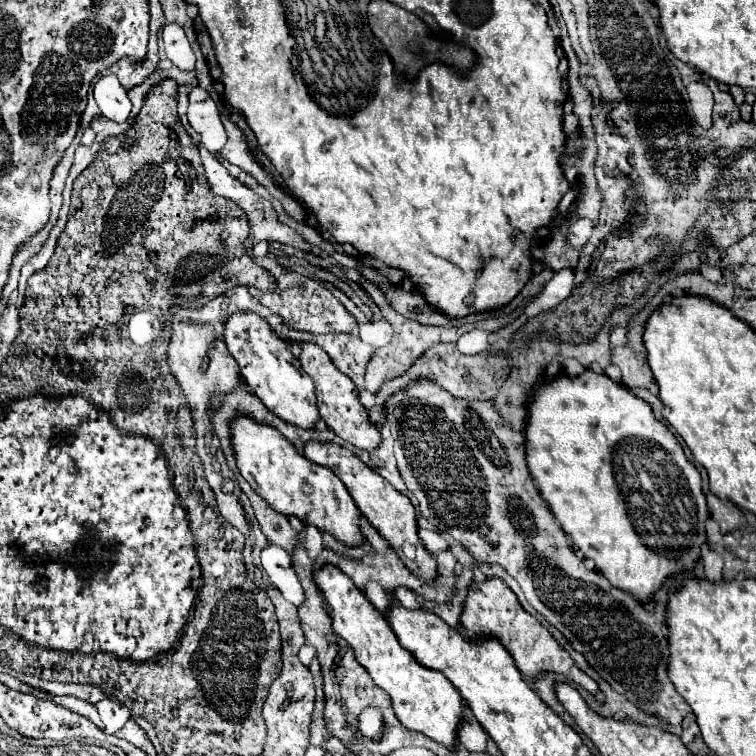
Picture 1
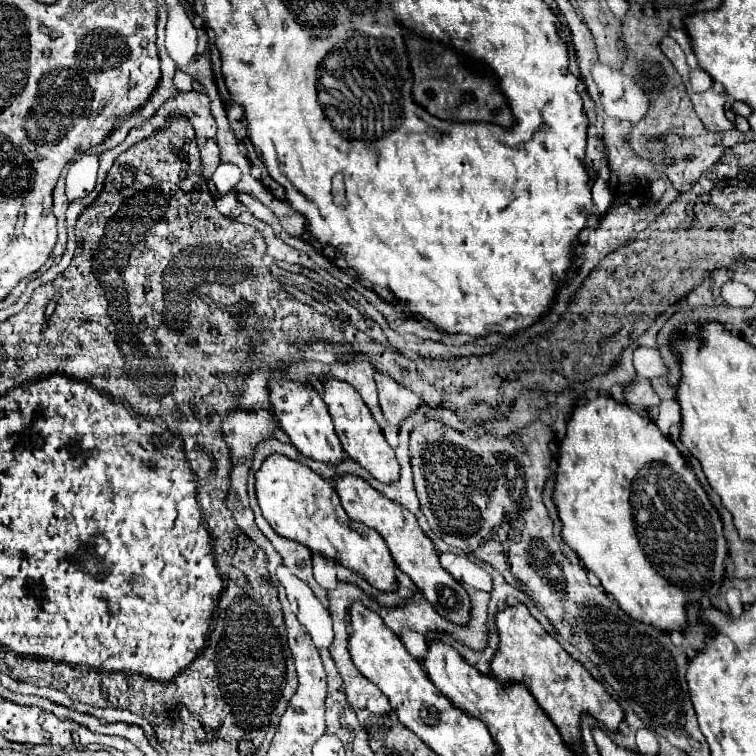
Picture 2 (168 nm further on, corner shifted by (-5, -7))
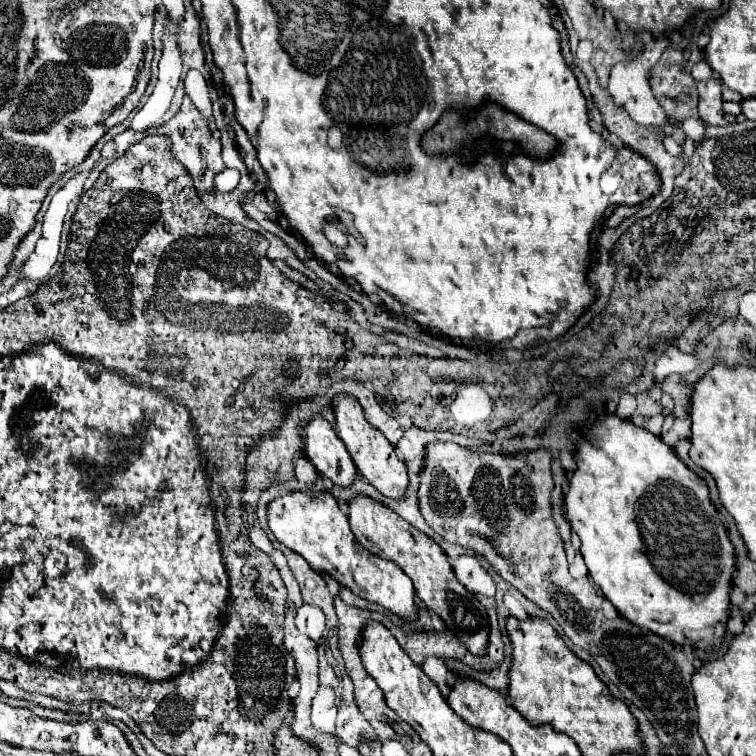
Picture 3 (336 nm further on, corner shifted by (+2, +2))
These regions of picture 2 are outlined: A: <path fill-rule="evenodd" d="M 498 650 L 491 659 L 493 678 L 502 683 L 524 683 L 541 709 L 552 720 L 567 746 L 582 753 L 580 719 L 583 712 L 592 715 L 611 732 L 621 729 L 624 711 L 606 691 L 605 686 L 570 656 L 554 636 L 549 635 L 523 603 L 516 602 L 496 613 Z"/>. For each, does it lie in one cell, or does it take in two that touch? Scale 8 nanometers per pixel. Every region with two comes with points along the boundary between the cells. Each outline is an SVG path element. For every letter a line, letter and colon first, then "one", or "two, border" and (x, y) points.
A: one

